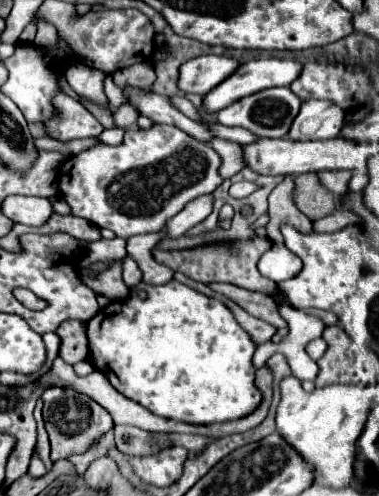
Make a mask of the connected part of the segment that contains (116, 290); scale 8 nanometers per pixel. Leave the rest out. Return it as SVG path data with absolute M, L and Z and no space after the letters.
M116 261L108 271L100 273L98 277L88 277L84 269L80 271L80 275L82 275L82 281L92 287L92 291L108 297L110 301L118 301L118 299L124 299L128 295L128 287L120 279L120 275L122 275L120 261Z

